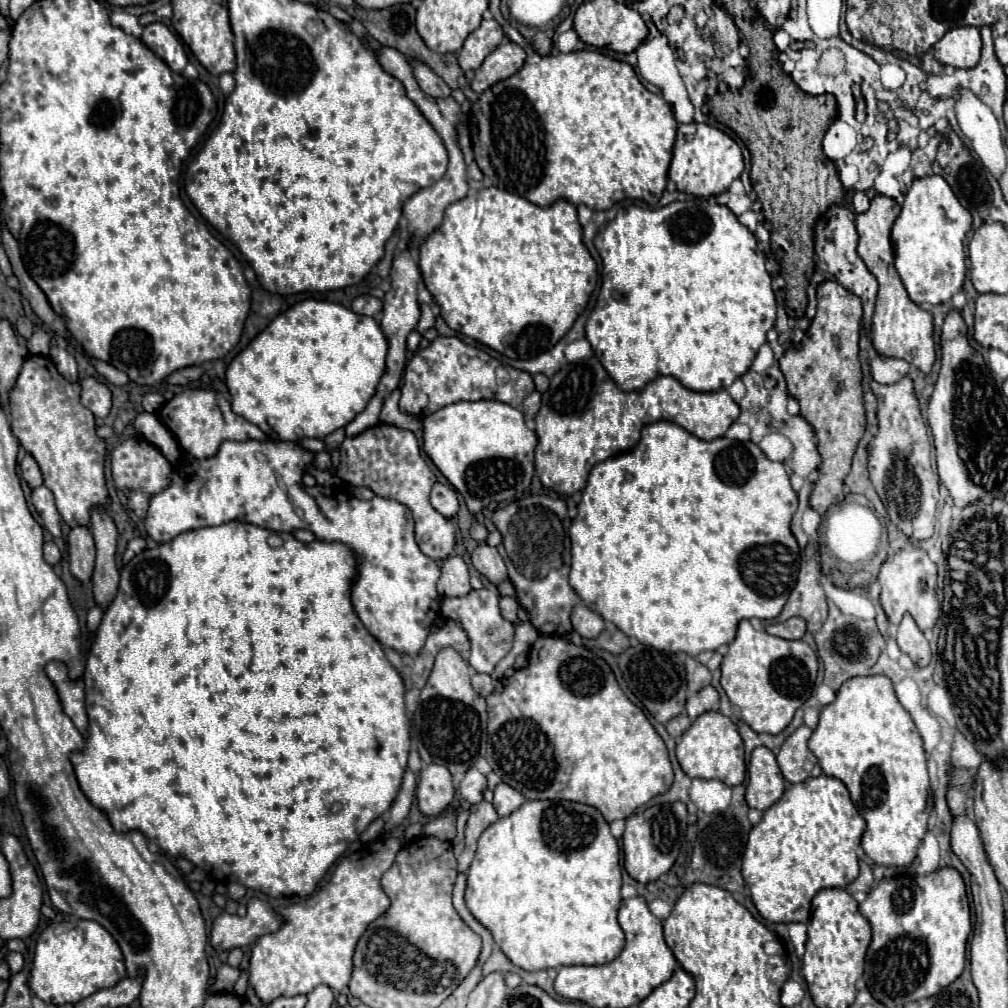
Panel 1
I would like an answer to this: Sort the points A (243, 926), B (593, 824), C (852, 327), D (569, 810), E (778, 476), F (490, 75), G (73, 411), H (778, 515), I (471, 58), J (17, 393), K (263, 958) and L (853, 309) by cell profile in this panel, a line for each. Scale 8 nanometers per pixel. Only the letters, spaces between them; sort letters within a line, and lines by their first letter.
A
B D
C L
E H
F
G J
I
K

